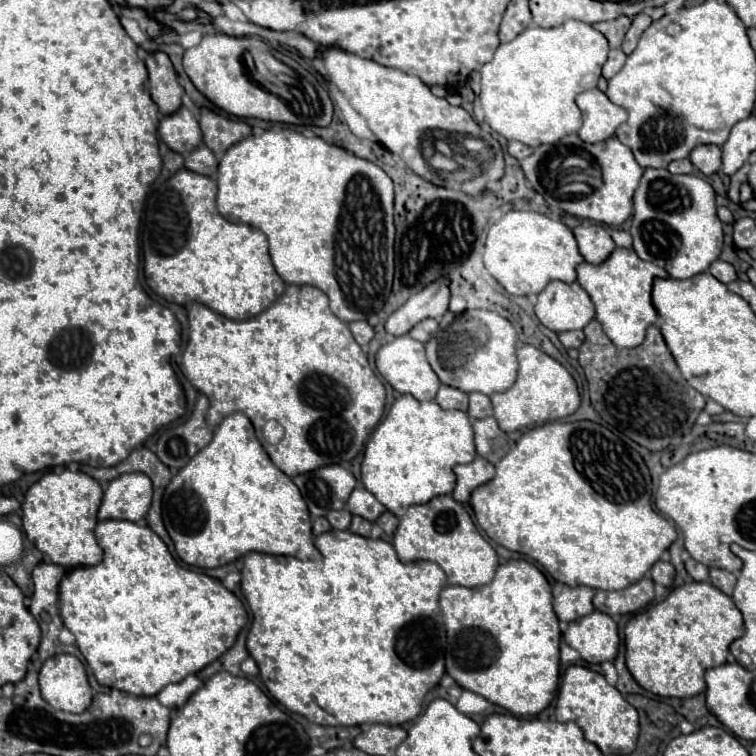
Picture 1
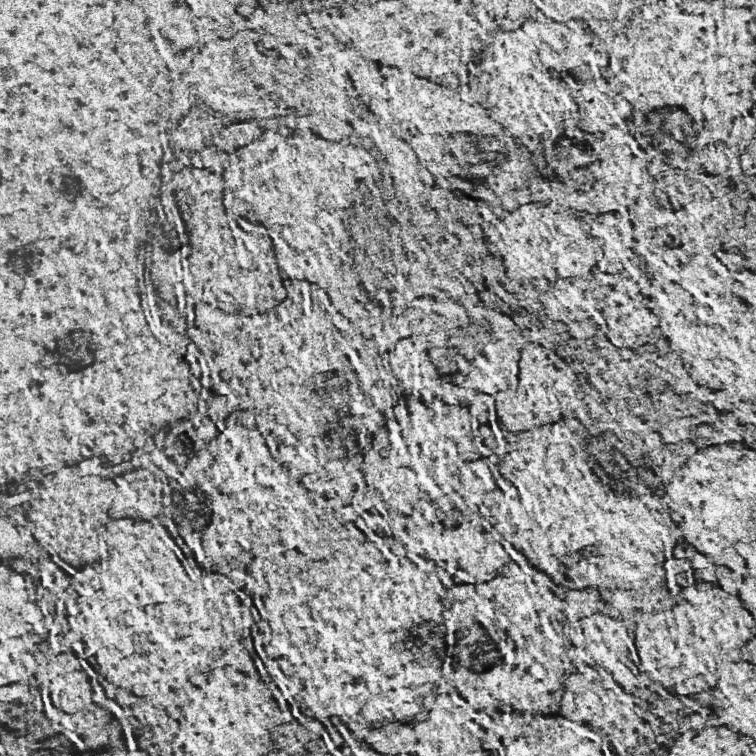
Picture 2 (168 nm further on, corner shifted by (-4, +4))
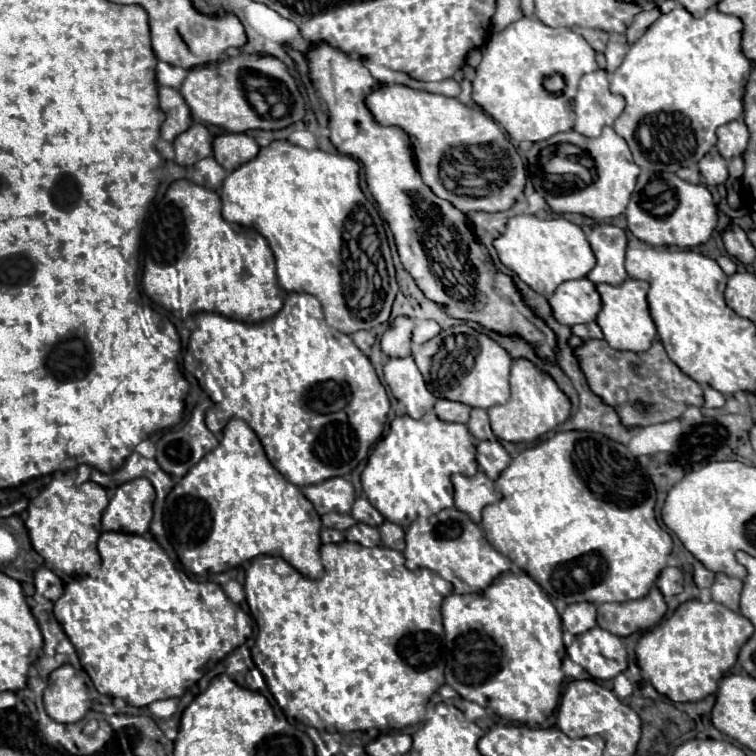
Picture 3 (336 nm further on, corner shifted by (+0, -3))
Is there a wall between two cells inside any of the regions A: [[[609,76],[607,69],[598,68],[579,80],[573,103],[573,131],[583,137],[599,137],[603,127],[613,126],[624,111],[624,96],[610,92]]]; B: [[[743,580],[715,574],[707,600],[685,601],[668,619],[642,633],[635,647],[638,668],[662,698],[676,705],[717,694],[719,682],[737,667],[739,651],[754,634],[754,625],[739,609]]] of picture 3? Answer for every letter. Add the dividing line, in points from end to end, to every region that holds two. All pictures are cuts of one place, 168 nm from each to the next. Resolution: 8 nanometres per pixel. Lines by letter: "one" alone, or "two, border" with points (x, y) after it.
A: one
B: two, border (709, 599), (716, 600), (735, 612), (739, 612)

